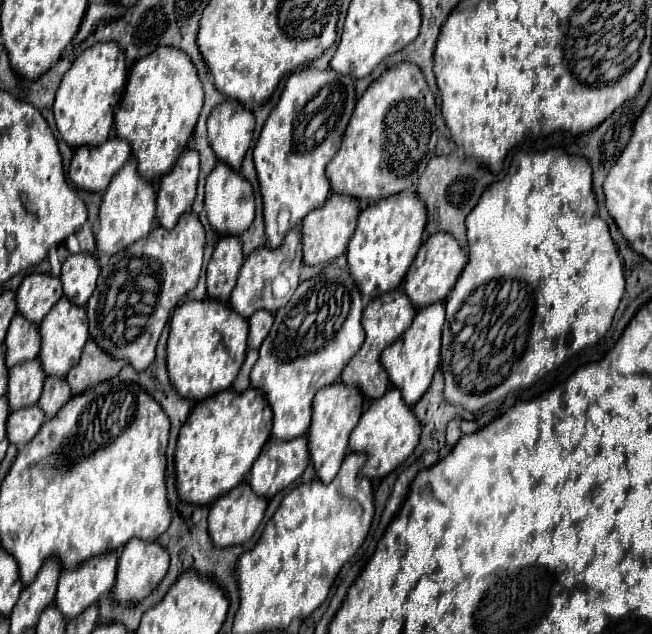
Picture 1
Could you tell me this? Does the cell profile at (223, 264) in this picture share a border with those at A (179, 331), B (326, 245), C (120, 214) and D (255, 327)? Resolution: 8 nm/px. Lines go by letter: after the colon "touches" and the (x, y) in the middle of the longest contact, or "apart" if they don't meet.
A: touches (218, 300)
B: apart
C: apart
D: apart

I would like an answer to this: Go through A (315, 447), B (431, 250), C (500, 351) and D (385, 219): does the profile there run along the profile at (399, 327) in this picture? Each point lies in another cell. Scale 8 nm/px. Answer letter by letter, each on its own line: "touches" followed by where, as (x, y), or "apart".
A: touches (356, 386)
B: touches (409, 299)
C: apart
D: touches (383, 293)

